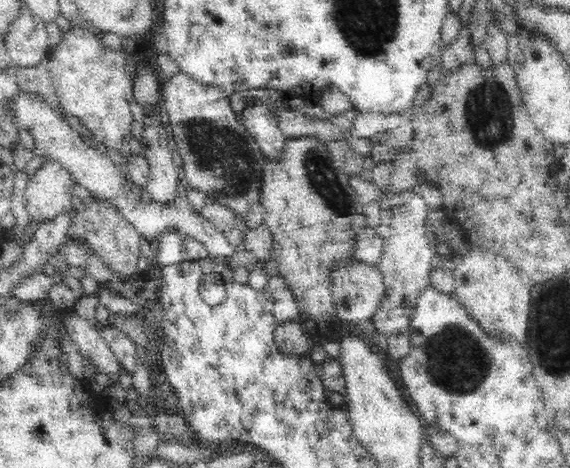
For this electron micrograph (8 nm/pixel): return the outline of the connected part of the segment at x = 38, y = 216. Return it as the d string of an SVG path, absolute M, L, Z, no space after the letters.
M48 161L27 181L24 199L29 217L42 223L72 209L75 185L60 163Z

